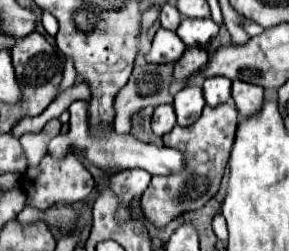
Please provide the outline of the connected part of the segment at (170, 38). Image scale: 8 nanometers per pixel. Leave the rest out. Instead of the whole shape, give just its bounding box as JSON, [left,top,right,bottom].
[147,28,187,64]

